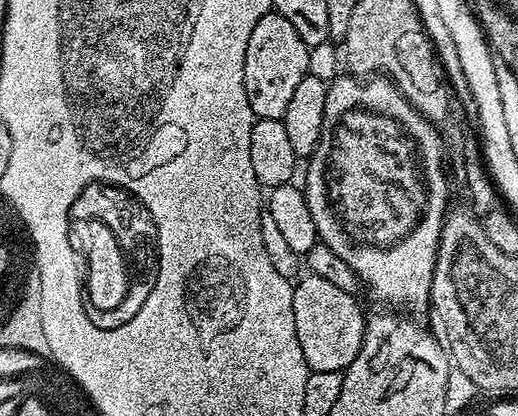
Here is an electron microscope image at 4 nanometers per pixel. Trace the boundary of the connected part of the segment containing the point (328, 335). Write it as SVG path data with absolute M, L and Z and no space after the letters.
M305 273L293 285L292 295L294 332L298 332L298 344L302 344L302 356L306 356L309 371L347 370L364 343L366 314L360 311L360 306L356 303L357 295L342 292L338 284L330 284L330 280L322 280L322 276L309 273Z

